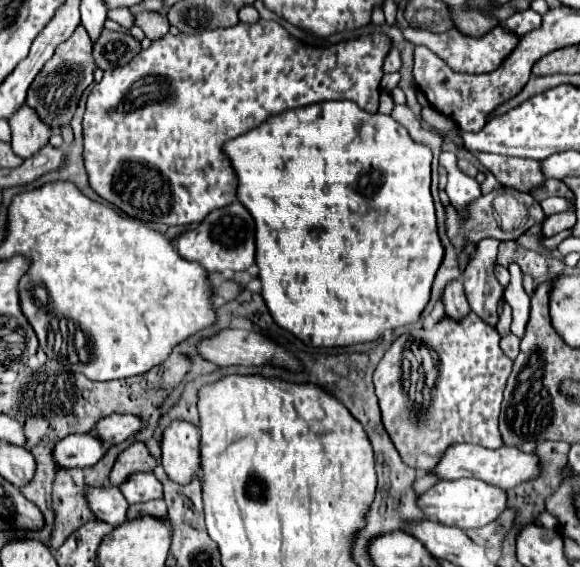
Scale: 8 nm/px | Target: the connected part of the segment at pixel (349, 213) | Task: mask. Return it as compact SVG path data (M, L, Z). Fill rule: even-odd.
M324 101L300 109L288 109L284 113L268 117L260 127L250 129L246 135L224 143L224 155L230 159L232 169L238 175L238 201L250 211L256 223L256 265L260 267L262 297L272 319L314 347L344 347L354 343L366 343L378 339L384 331L400 325L416 323L430 299L430 287L434 275L444 257L444 247L436 231L434 203L430 195L430 163L432 153L426 145L410 139L408 131L396 123L390 115L362 111L352 101Z

